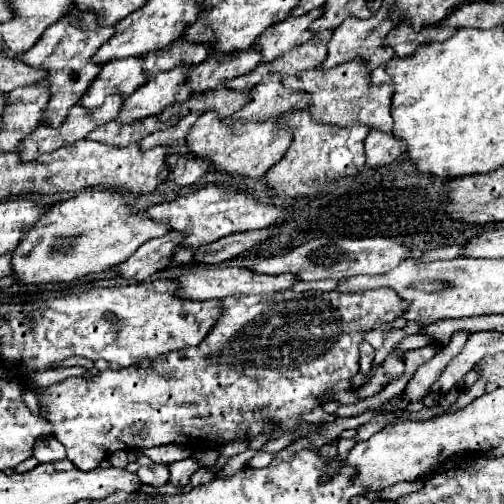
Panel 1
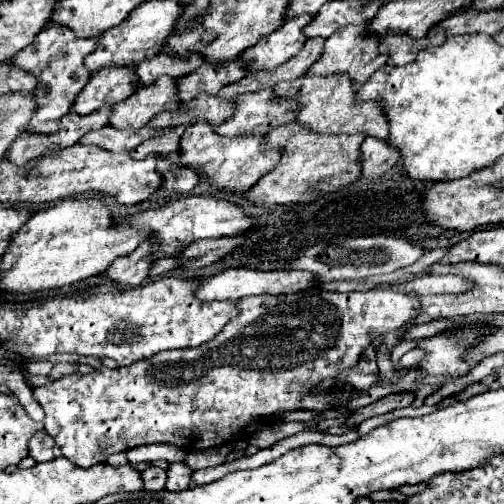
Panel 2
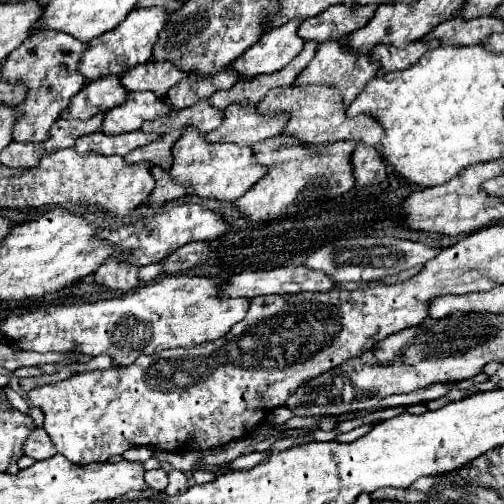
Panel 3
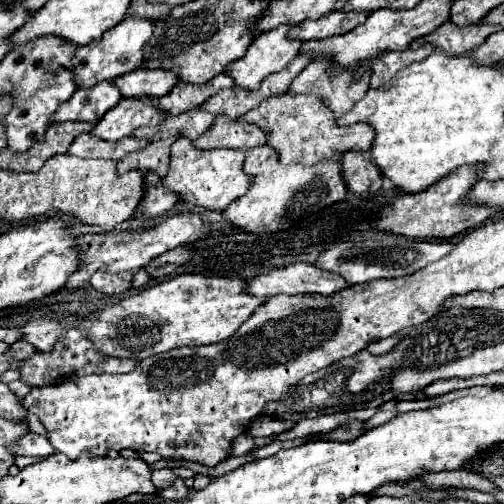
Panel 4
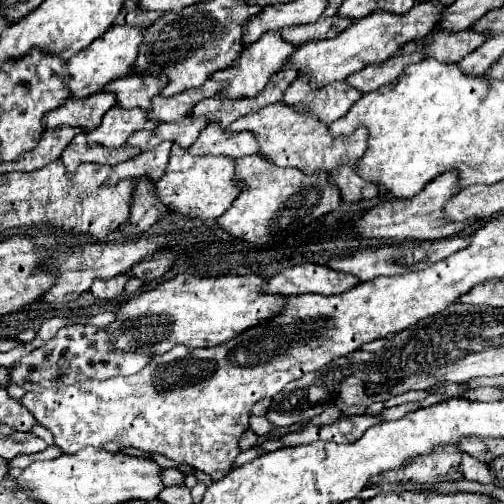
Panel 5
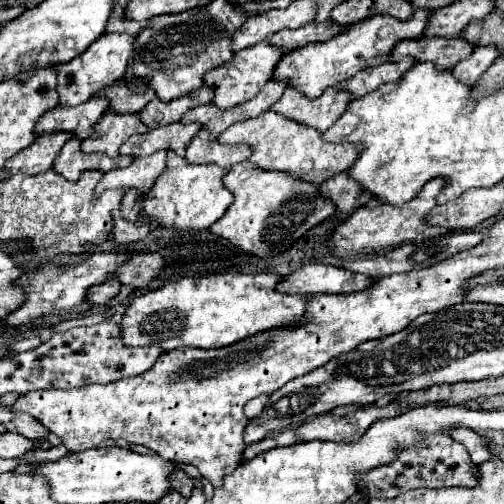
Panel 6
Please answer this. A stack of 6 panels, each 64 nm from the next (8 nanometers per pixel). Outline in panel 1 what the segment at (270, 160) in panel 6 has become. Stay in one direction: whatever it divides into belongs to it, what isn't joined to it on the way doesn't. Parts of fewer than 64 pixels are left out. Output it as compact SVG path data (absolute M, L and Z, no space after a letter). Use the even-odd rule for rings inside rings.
M350 60L336 64L328 70L324 68L310 68L302 70L296 76L284 76L284 84L288 88L306 90L312 94L312 116L322 122L334 122L340 126L348 126L354 122L368 124L372 128L380 128L384 132L392 132L392 116L390 116L390 104L392 104L392 84L372 84L368 74L368 62L366 60Z

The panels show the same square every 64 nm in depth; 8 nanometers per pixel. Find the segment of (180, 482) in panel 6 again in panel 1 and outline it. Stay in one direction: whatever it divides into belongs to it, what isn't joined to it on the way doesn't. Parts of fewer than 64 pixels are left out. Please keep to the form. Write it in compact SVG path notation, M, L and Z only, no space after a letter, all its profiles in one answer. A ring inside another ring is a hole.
M164 464L140 466L136 474L138 474L140 482L144 482L144 484L150 484L150 486L162 486L162 484L166 484L166 482L168 482L168 476L170 476L170 472L168 472L168 466L164 466Z

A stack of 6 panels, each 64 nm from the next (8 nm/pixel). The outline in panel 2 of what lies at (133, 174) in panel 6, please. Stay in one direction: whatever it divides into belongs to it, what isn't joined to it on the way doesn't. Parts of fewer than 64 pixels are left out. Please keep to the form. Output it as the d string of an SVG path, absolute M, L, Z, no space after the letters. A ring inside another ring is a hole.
M186 124L182 126L176 126L172 128L170 132L166 132L164 136L158 136L158 138L148 138L146 142L142 142L140 146L136 146L132 150L132 156L136 158L144 158L148 154L176 154L180 150L180 136L184 134L186 130Z

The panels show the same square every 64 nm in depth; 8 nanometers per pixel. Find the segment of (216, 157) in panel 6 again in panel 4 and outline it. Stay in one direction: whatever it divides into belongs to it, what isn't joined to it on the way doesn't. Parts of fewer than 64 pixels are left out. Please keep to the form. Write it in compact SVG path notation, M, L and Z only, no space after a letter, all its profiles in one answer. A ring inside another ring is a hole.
M218 116L216 124L196 140L198 148L240 148L248 150L264 144L268 134L254 122L242 122L228 116Z

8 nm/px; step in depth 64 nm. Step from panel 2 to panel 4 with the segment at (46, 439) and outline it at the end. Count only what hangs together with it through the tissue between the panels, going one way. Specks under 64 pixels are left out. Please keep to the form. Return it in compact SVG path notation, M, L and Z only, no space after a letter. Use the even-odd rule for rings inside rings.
M28 432L28 436L22 436L16 444L12 444L12 452L16 452L18 456L48 458L48 456L54 454L56 450L52 448L52 444L48 444L46 436L42 436L42 434L34 434L34 432Z

